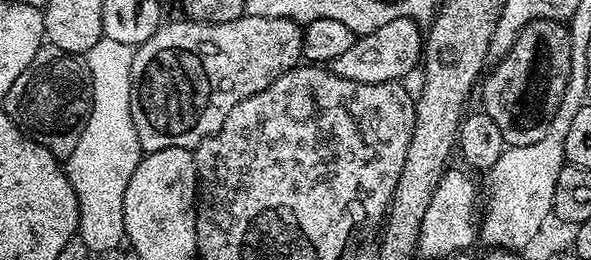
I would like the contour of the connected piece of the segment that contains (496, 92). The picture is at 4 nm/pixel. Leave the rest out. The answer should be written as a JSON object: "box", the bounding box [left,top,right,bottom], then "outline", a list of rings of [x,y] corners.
{"box":[482,20,570,146],"outline":[[[535,20],[518,34],[514,46],[501,60],[495,61],[492,73],[482,80],[482,111],[490,114],[502,130],[508,146],[530,146],[546,134],[564,97],[570,78],[570,38],[567,23],[559,20]]]}

